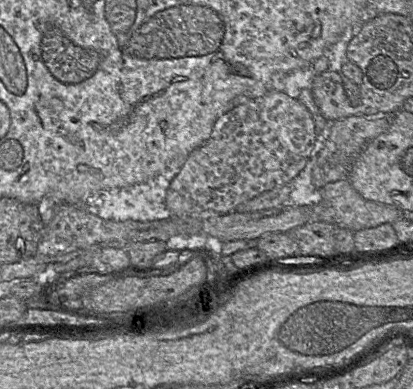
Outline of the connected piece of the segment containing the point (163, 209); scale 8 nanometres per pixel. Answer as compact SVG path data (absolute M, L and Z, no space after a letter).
M158 175L154 179L133 186L98 191L87 198L83 207L104 220L117 222L127 220L137 222L165 220L171 217L171 212L165 204L165 196L169 183L165 179L165 176Z

